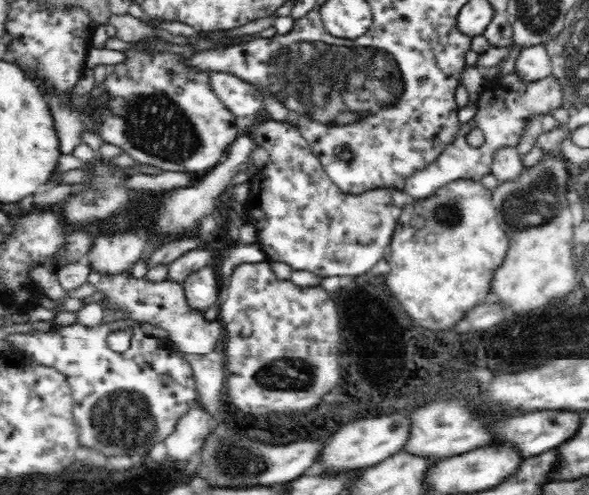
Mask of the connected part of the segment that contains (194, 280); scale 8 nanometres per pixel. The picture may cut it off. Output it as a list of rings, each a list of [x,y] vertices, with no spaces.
[[[211,265],[189,274],[183,286],[185,286],[187,302],[194,310],[203,312],[218,303],[221,293],[219,273]]]

